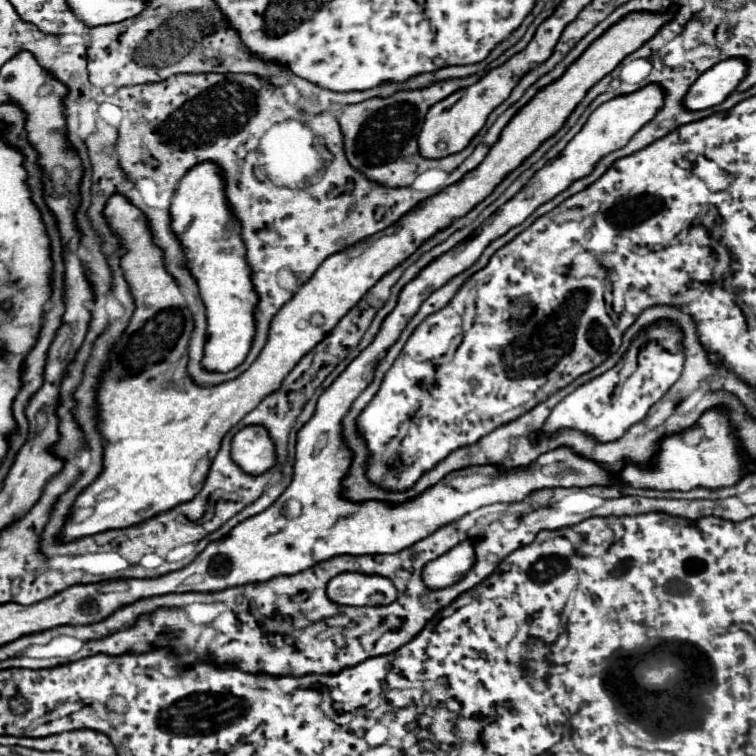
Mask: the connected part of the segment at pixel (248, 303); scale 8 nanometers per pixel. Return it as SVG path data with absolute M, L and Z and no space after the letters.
M199 162L193 166L177 186L171 202L171 228L185 246L189 268L199 284L201 298L207 308L207 344L203 366L207 370L227 372L239 366L257 332L255 308L259 294L251 282L245 242L241 238L241 222L233 216L227 202L223 170L217 162Z

